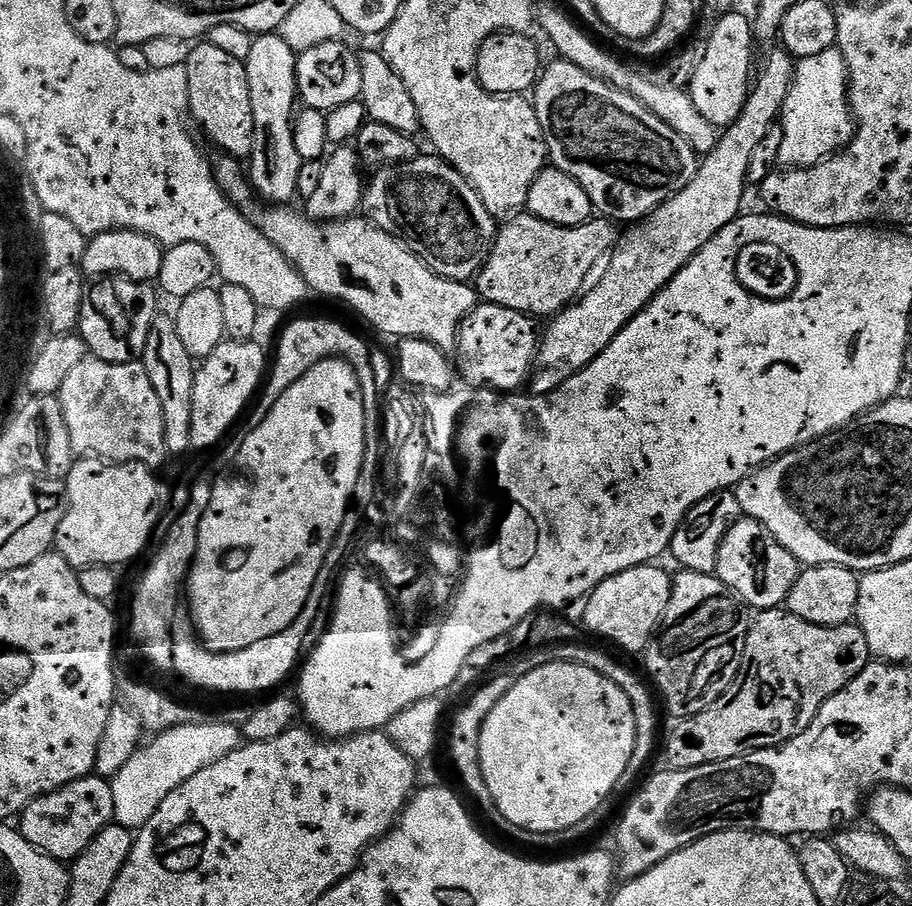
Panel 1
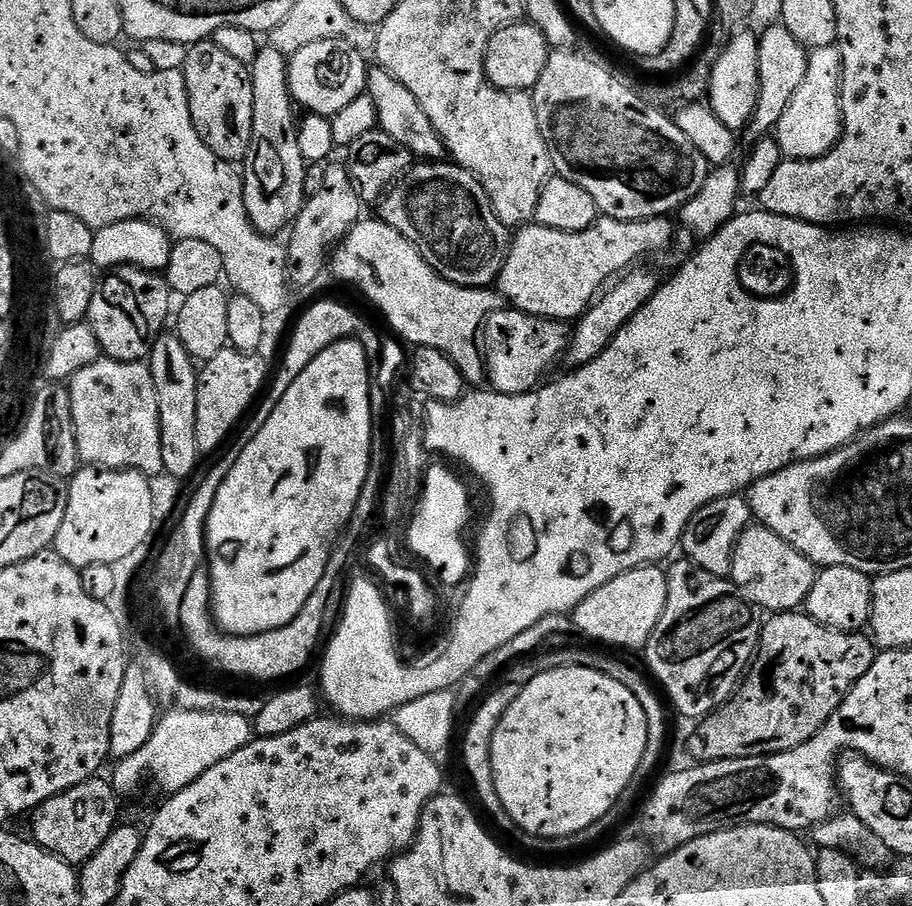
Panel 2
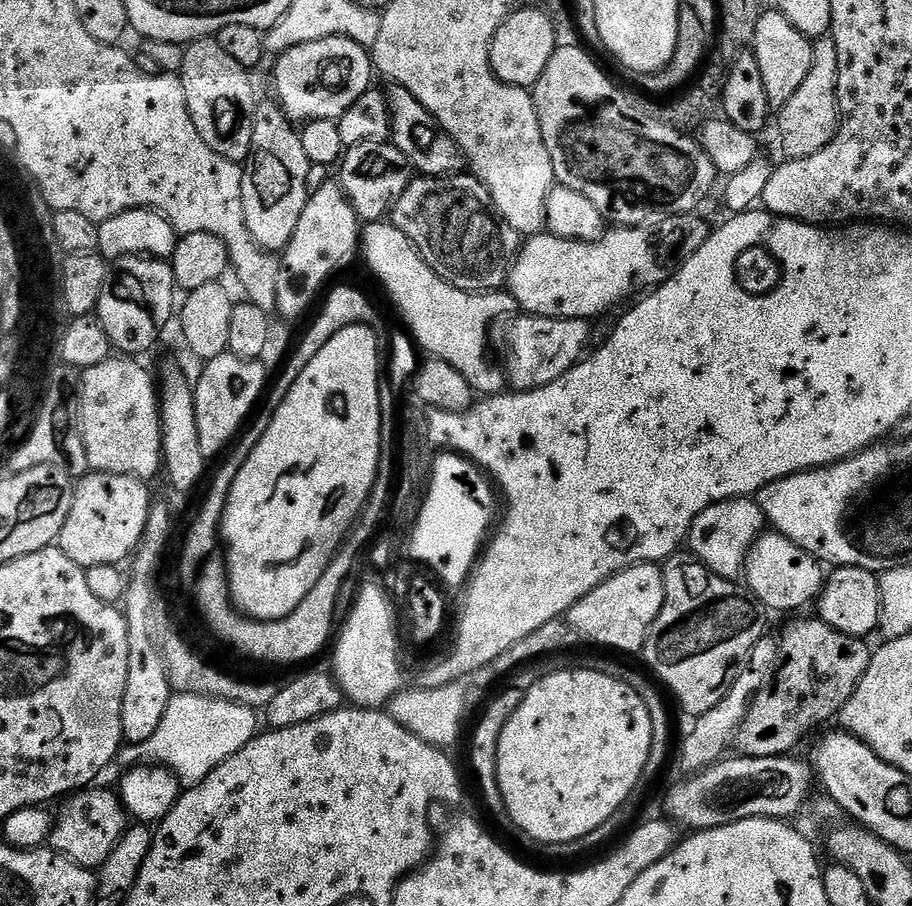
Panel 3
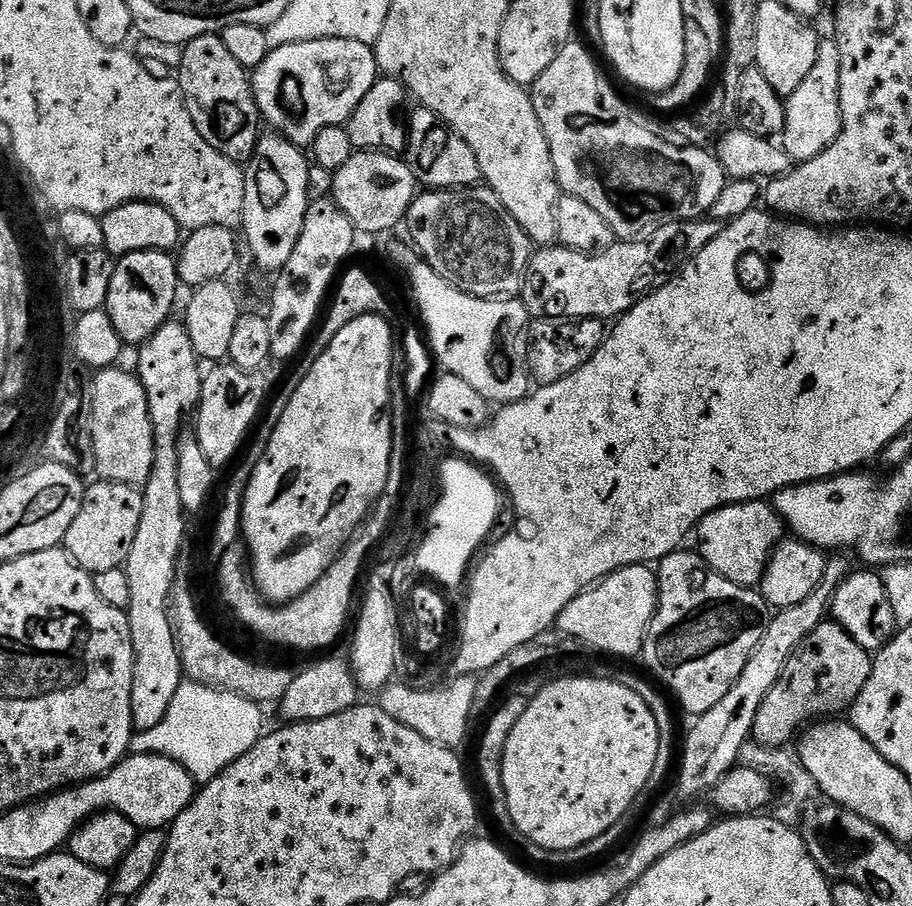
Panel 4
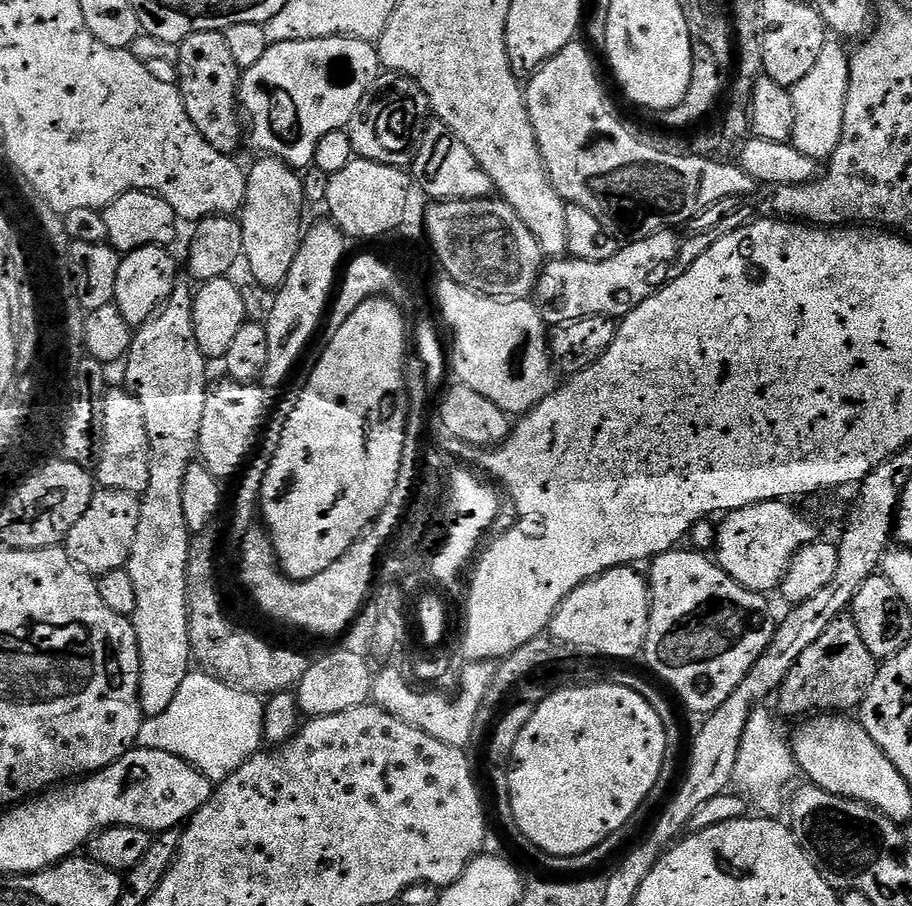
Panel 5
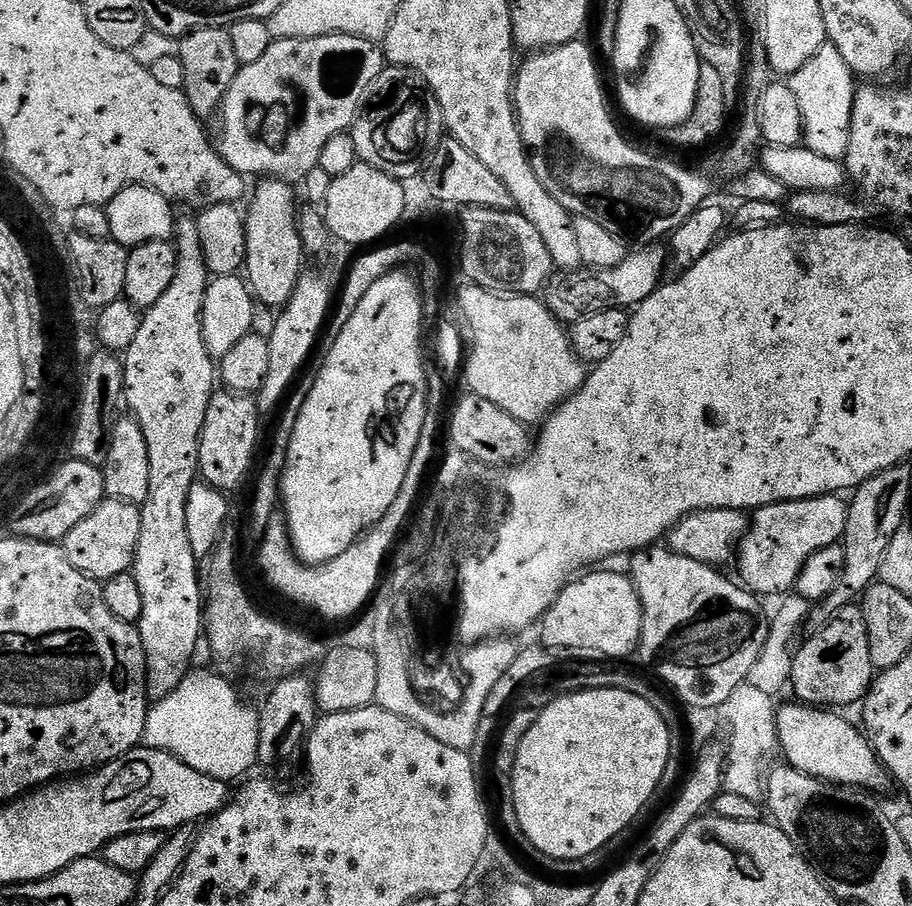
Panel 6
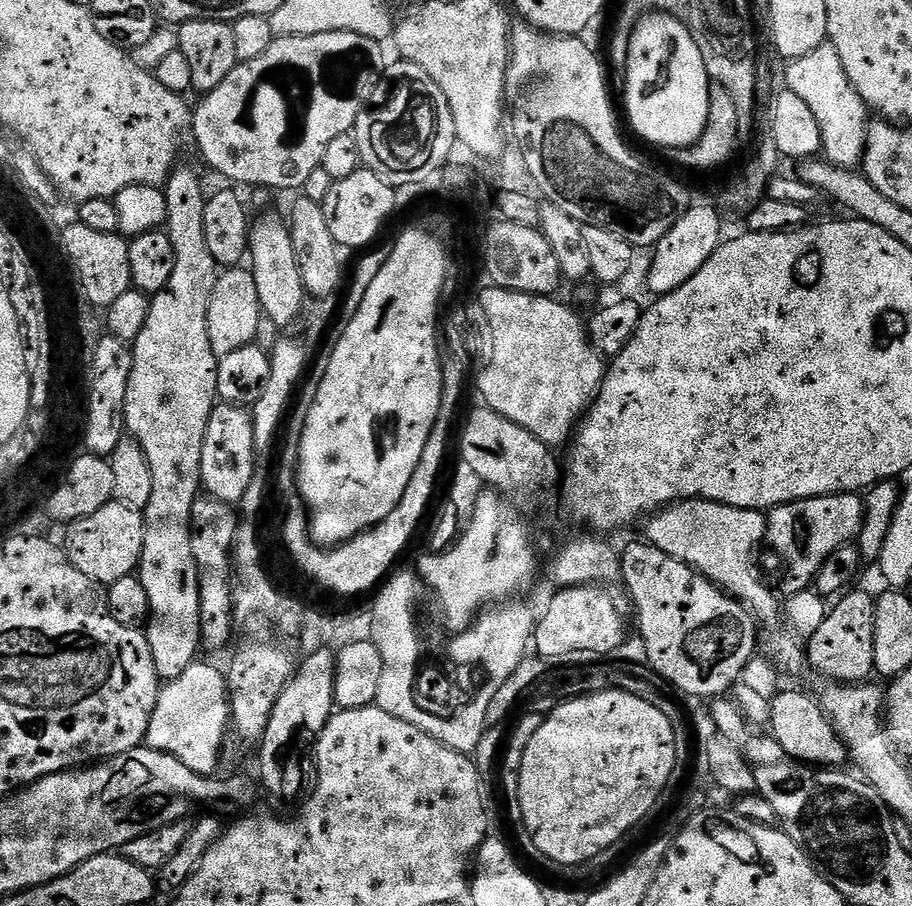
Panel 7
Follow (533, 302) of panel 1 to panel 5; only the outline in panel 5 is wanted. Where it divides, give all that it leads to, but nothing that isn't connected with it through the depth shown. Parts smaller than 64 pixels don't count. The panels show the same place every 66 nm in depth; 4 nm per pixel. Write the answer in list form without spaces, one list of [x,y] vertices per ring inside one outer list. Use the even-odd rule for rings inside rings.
[[[714,226],[708,232],[689,235],[689,240],[683,240],[681,233],[676,230],[665,230],[650,234],[650,238],[633,240],[617,247],[616,253],[602,262],[586,262],[585,260],[574,260],[571,258],[552,258],[540,269],[540,276],[536,279],[534,289],[534,303],[540,309],[541,316],[552,326],[563,326],[571,320],[580,320],[583,316],[611,316],[613,318],[623,318],[629,312],[646,302],[646,298],[653,296],[661,286],[669,280],[678,278],[694,263],[708,247],[718,238],[726,238],[720,228]]]

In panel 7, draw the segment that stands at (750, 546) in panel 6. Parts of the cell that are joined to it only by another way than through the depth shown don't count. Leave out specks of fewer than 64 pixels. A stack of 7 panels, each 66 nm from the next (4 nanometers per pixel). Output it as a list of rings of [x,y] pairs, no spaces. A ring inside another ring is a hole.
[[[856,494],[819,496],[813,500],[795,500],[793,504],[779,504],[767,513],[767,547],[772,547],[784,559],[788,569],[784,572],[785,597],[809,591],[816,583],[822,562],[842,546],[859,537],[864,521],[864,501]]]

